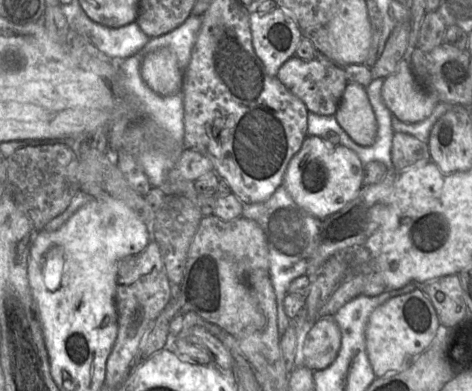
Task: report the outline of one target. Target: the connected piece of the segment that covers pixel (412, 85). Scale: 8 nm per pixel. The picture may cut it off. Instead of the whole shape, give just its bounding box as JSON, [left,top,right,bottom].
[381,59,439,123]

